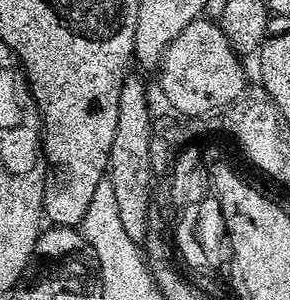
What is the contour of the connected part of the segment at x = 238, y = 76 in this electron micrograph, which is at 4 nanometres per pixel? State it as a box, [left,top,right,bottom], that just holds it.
[156,18,246,113]

